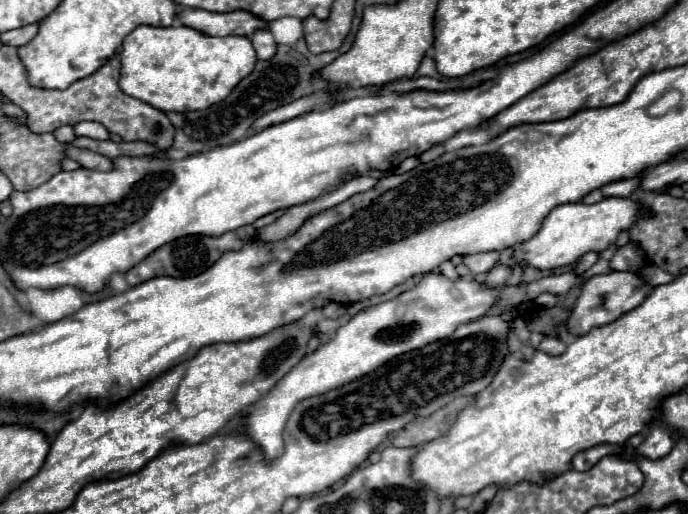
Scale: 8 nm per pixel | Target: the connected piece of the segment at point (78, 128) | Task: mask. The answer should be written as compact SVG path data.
M78 122L74 126L74 134L76 136L88 136L88 138L94 138L94 140L108 140L108 130L98 124L98 122Z

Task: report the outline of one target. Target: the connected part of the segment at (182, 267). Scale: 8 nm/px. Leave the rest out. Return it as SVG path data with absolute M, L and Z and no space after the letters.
M226 232L222 236L194 234L194 236L190 236L190 242L186 238L174 240L174 242L168 242L164 246L160 246L146 260L142 260L134 268L130 268L126 272L126 280L128 280L130 286L136 286L136 284L146 282L148 278L154 278L154 276L176 276L176 278L194 276L194 274L200 274L206 268L210 268L222 256L222 252L226 252L226 250L238 250L238 248L242 248L242 244L244 242L236 236L236 232Z

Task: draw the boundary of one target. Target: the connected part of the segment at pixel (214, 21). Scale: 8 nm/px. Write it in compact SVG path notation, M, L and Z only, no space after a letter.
M186 8L186 10L178 12L178 20L184 26L194 28L208 36L230 36L230 34L248 36L258 28L266 28L266 24L260 18L256 18L244 10L216 14L216 12L208 12L208 10Z

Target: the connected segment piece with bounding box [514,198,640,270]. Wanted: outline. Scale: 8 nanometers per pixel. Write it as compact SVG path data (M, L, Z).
M604 198L598 204L586 206L582 202L556 206L544 220L542 228L526 242L514 246L518 262L526 262L538 270L554 270L576 264L586 252L602 252L614 244L620 232L630 230L632 222L640 218L640 202L634 198Z

